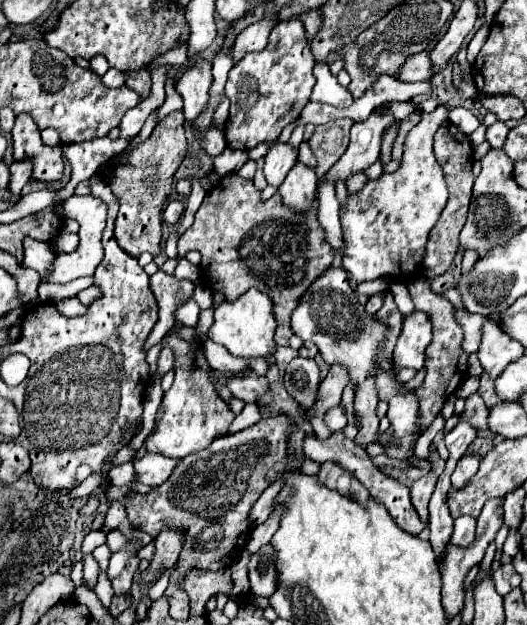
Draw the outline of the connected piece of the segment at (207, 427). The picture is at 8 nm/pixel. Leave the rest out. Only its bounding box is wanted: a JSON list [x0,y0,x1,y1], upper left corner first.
[144,335,234,459]

